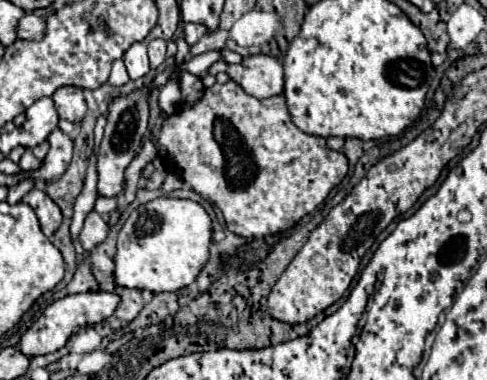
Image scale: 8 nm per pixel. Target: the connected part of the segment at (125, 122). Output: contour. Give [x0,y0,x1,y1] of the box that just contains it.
[97,65,181,197]

